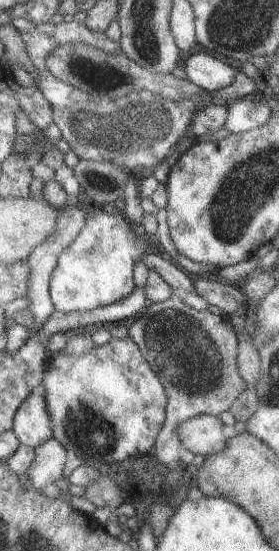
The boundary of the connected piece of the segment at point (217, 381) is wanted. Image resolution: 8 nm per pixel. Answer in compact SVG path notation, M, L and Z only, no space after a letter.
M173 291L166 300L148 303L145 313L130 326L129 337L137 344L141 355L166 391L166 418L152 445L151 453L157 461L169 467L178 463L180 457L180 441L175 431L176 425L194 415L209 414L219 417L223 411L231 407L233 401L239 397L239 393L248 388L238 372L239 338L230 324L228 315L222 317L209 310L190 308L177 296L176 291Z

